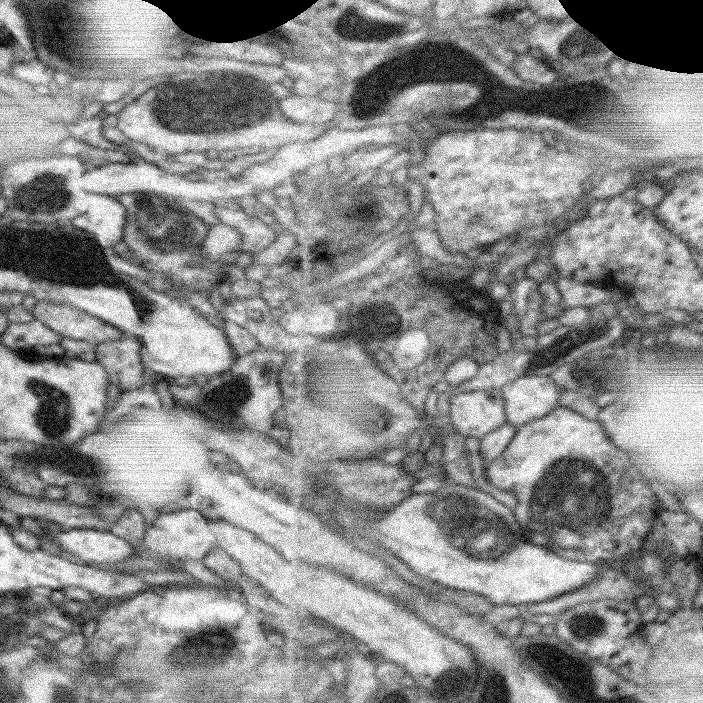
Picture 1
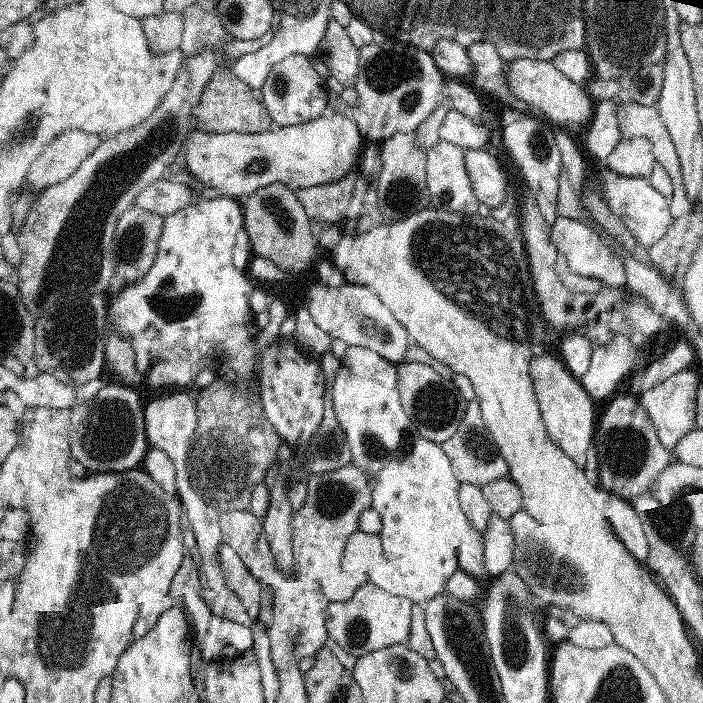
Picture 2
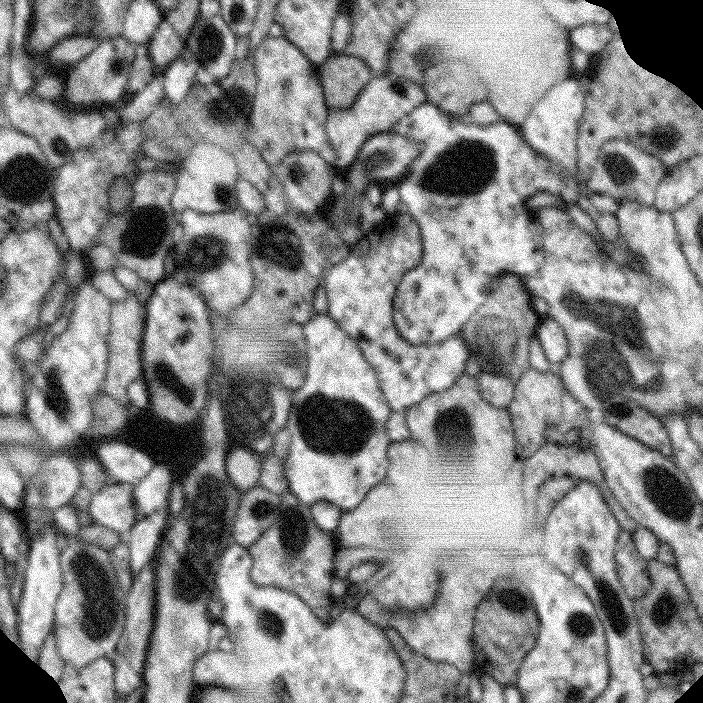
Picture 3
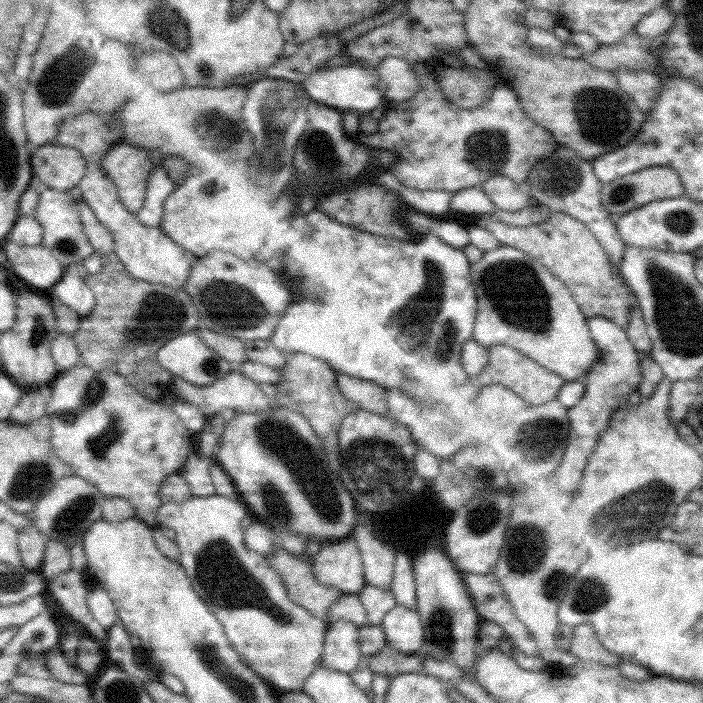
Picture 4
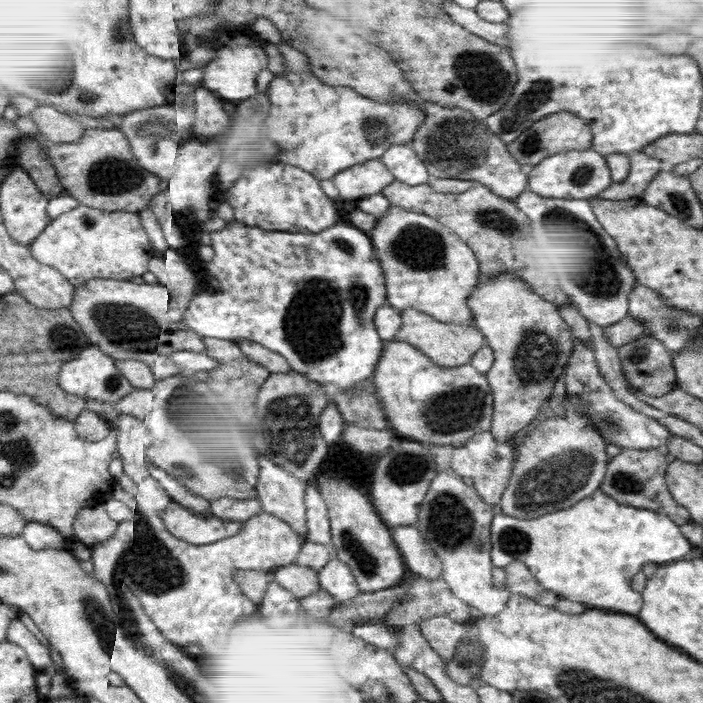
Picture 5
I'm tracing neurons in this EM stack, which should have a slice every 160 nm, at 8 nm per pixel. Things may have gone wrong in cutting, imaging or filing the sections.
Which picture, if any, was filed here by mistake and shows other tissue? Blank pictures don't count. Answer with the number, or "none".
1

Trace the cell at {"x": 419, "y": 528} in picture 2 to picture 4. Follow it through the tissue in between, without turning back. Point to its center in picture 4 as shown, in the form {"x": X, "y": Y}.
{"x": 447, "y": 429}

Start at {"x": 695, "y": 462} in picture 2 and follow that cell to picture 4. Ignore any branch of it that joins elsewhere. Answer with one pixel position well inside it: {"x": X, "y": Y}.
{"x": 403, "y": 627}

